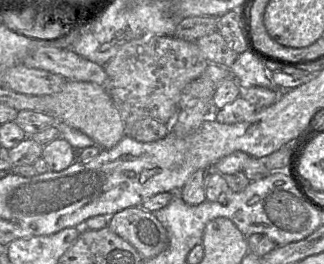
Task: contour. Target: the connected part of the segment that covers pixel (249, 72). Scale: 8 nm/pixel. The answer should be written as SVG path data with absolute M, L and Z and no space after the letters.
M247 49L238 55L230 70L239 86L263 86L279 93L284 91L273 82L264 62Z

